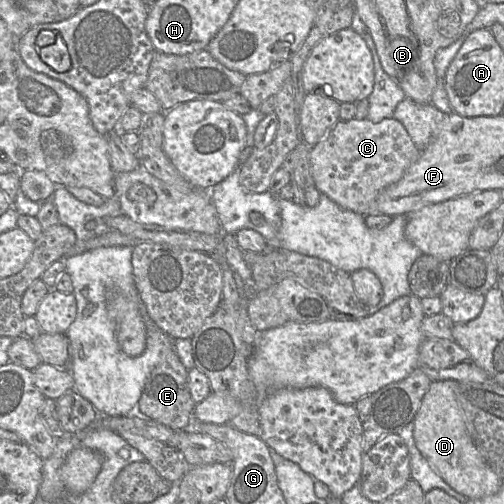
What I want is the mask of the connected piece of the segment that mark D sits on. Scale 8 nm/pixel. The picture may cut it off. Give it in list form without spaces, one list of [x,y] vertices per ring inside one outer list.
[[[455,380],[431,382],[414,417],[413,436],[419,452],[451,488],[468,499],[481,499],[496,494],[503,480],[491,469],[468,433],[457,399],[458,384]]]

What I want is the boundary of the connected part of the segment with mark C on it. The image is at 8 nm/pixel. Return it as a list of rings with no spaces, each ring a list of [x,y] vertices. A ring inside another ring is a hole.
[[[367,118],[339,120],[318,143],[309,150],[311,174],[320,193],[338,204],[363,216],[376,215],[377,198],[382,190],[398,182],[420,157],[421,150],[414,144],[407,130],[395,118],[374,123]]]

